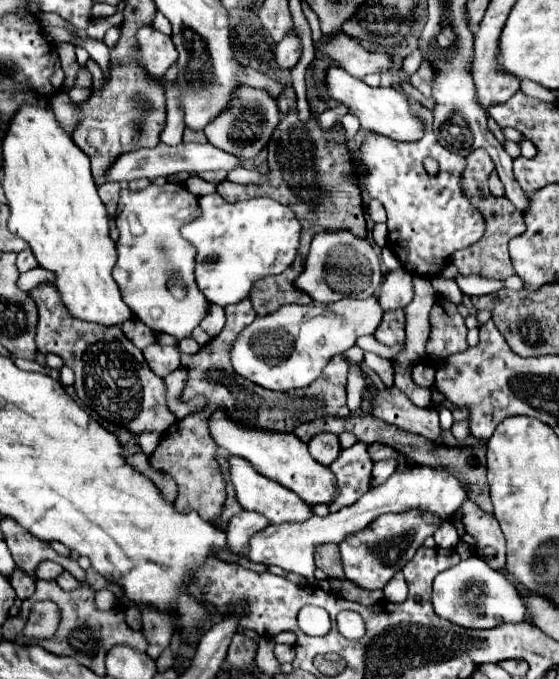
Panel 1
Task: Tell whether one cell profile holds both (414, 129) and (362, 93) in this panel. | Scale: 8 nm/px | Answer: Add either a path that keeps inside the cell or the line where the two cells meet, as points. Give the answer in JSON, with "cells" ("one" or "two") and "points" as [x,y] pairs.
{"cells":"one","points":[[384,120]]}

